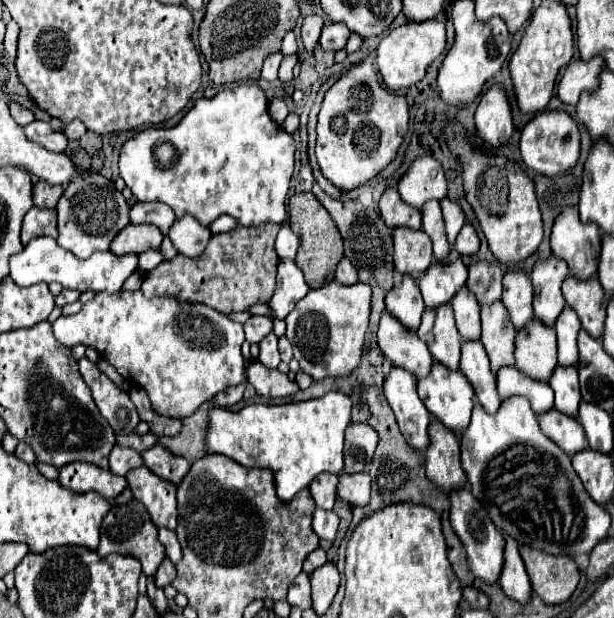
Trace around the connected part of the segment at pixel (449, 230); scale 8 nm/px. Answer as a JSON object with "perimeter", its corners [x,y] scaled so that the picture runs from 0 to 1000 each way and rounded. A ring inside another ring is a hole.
{"perimeter":[[[728,319],[718,325],[718,338],[721,338],[721,351],[725,351],[728,385],[738,398],[748,374],[757,362],[757,348],[751,341],[751,335],[744,328],[735,328]]]}

